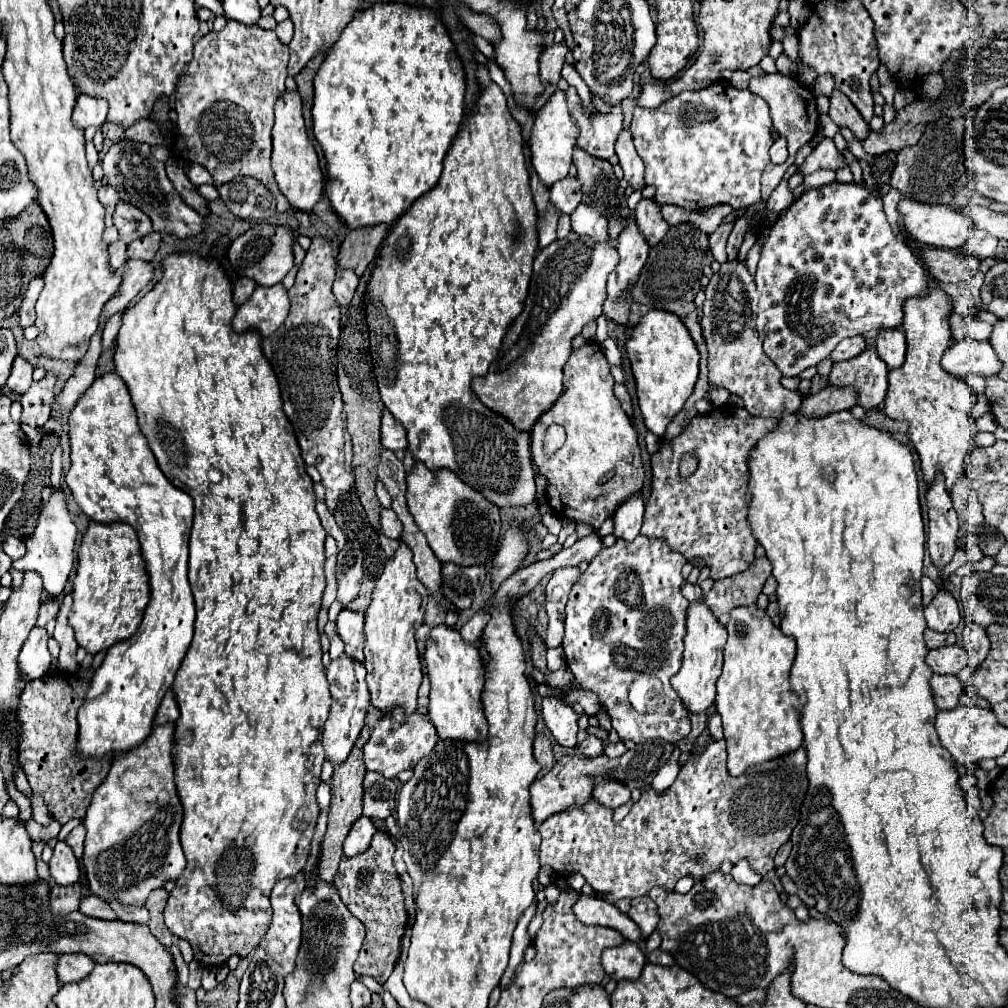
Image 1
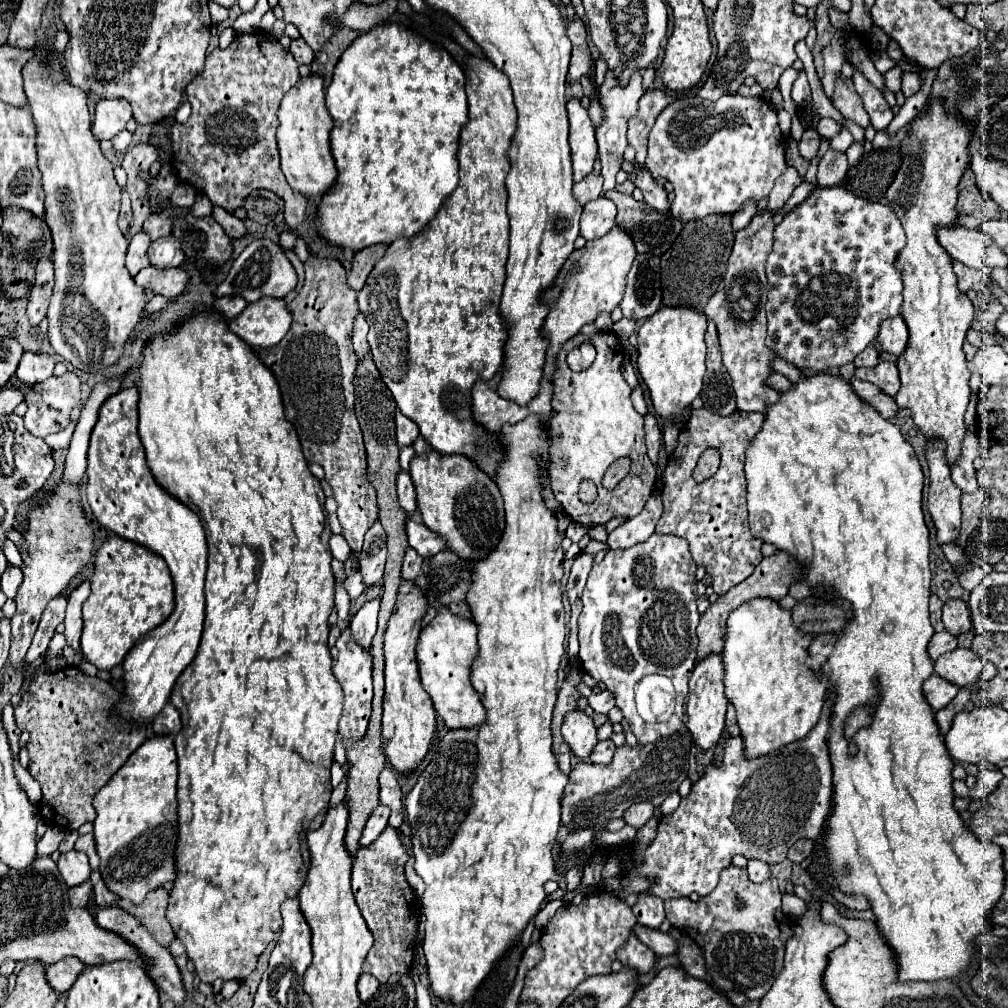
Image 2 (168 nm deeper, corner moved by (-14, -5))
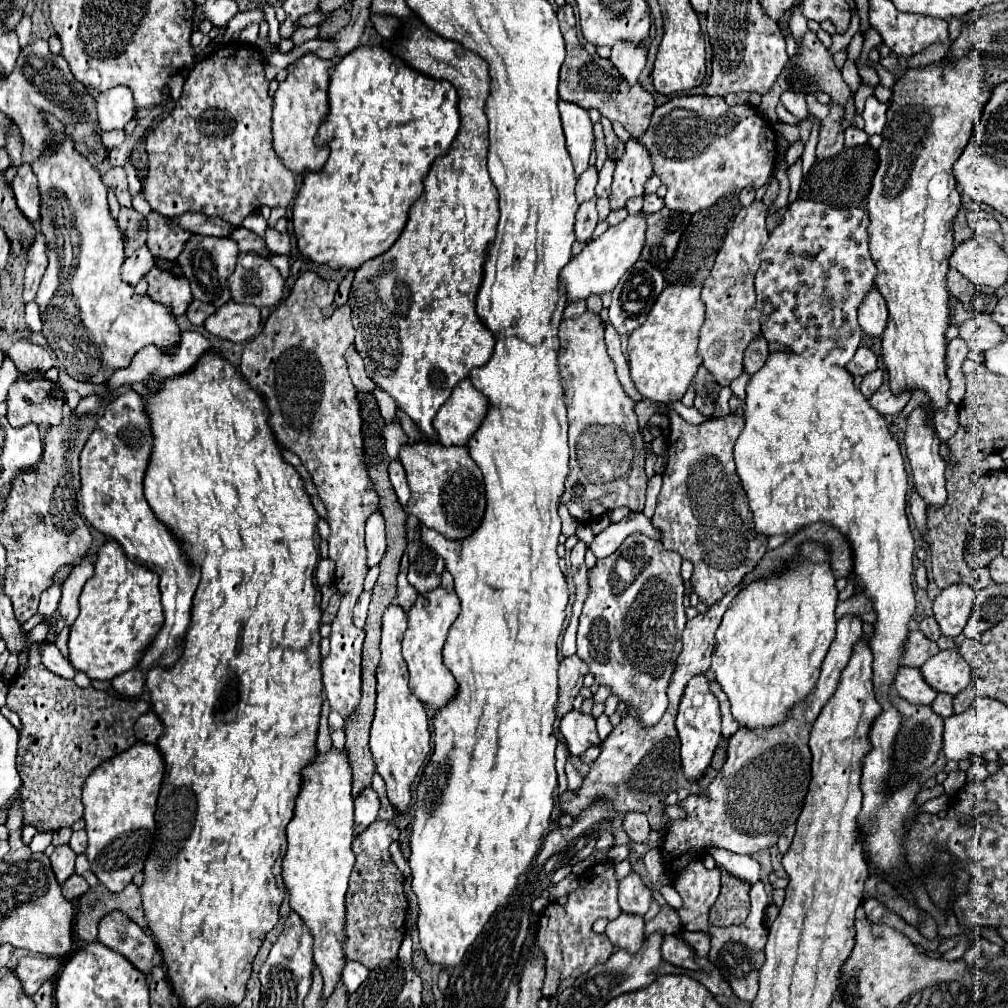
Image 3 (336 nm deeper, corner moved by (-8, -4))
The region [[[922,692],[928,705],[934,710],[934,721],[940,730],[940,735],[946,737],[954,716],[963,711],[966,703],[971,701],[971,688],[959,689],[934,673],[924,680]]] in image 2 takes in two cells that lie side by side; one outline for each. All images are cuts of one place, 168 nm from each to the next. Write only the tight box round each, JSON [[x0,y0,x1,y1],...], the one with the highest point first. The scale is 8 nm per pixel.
[[922,673,959,711],[934,688,971,737]]

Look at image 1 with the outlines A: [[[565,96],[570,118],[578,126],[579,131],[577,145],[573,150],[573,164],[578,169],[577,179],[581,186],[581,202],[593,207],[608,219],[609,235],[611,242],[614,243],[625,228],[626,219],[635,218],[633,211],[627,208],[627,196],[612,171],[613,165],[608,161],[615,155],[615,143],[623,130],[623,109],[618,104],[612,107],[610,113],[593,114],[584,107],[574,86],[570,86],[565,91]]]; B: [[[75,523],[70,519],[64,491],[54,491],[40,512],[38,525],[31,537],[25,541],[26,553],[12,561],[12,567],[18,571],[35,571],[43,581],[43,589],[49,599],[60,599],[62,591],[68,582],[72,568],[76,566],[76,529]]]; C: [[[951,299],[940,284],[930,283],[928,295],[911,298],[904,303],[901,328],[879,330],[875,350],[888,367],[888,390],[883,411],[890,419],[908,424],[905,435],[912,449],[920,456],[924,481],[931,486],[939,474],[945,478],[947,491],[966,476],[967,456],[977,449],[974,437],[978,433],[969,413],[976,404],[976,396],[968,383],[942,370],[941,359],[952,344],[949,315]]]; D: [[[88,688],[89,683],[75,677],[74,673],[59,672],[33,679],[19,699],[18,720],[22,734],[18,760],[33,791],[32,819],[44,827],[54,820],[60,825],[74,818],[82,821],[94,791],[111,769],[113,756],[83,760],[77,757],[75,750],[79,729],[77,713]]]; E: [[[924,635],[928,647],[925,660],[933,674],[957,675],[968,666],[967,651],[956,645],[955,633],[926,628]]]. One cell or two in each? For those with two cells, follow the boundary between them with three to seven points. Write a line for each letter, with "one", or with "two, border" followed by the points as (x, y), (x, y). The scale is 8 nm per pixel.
A: two, border (577, 145), (594, 157), (607, 160)
B: one
C: two, border (902, 327), (906, 344), (905, 359), (899, 367), (889, 370)
D: two, border (33, 794), (36, 793), (45, 802), (47, 810), (55, 819)
E: two, border (955, 645), (942, 645), (928, 650)

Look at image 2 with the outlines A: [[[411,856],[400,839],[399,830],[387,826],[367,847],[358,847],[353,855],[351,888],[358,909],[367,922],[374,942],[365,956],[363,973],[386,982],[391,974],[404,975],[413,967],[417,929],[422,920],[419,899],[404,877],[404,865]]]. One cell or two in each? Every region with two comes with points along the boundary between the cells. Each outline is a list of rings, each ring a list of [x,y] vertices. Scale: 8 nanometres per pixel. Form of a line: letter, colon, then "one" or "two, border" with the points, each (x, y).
A: one

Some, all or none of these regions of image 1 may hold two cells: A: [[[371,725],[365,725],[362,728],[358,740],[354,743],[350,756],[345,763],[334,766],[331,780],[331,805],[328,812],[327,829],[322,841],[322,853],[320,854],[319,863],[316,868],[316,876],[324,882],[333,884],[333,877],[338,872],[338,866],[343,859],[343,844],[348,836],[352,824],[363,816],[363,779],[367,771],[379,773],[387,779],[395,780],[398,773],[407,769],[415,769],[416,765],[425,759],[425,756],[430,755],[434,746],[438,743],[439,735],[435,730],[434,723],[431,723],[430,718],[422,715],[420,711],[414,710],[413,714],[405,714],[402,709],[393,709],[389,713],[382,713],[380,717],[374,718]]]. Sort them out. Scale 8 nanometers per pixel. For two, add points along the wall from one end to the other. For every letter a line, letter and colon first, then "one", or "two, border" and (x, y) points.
A: two, border (370, 725), (369, 736), (362, 747), (362, 759), (366, 771)

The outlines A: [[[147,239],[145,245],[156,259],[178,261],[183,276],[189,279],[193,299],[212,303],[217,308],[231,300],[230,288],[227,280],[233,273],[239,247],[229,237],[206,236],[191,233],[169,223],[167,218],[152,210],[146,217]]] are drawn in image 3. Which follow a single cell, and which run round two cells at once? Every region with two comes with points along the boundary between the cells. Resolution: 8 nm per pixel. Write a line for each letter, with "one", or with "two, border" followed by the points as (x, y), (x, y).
A: two, border (191, 233), (183, 244), (176, 260)

